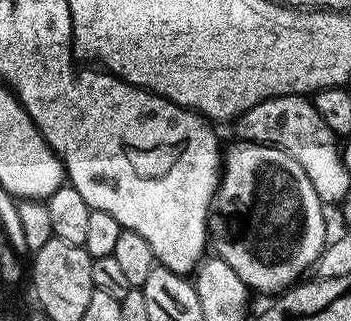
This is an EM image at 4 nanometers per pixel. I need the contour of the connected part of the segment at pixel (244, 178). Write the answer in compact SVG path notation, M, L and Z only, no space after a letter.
M242 141L232 142L231 148L226 148L223 156L222 171L219 176L219 189L217 192L218 202L223 202L223 211L227 215L236 215L243 224L239 227L239 235L227 235L227 219L218 213L212 214L209 219L209 243L213 248L214 254L225 261L225 265L229 265L229 269L233 269L233 273L237 273L237 277L241 277L241 281L245 281L245 285L252 292L255 291L275 291L271 293L282 293L288 287L300 282L304 278L303 275L307 270L309 272L316 266L319 258L323 253L323 249L329 242L327 236L327 219L323 216L325 204L317 197L317 189L313 189L313 181L309 181L309 177L305 177L305 169L301 169L301 165L297 165L297 161L293 161L293 157L289 157L289 153L285 153L280 147L270 147L267 143L244 143Z

